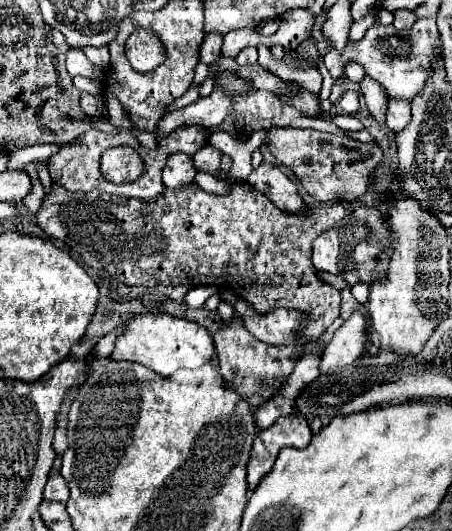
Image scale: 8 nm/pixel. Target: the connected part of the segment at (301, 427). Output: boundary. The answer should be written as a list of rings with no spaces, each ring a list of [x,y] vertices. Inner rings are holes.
[[[302,415],[280,417],[274,425],[260,431],[254,439],[252,455],[248,461],[248,487],[254,489],[258,481],[272,469],[282,447],[306,447],[312,439],[308,421]]]

